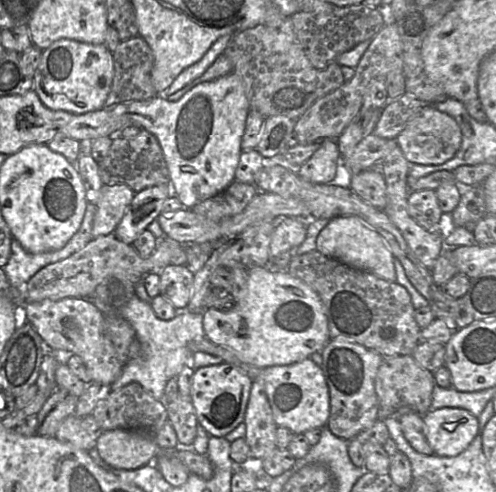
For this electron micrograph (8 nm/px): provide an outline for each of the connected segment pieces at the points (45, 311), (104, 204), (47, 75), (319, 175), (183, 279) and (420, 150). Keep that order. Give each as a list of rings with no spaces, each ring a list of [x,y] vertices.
[[[66,297],[61,300],[43,300],[25,303],[26,319],[37,331],[48,351],[68,351],[79,356],[92,383],[112,385],[121,375],[124,365],[106,334],[106,316],[88,299]]]
[[[125,184],[103,185],[93,218],[93,239],[114,233],[135,192]]]
[[[63,38],[43,50],[33,76],[33,89],[51,110],[84,114],[104,107],[113,76],[113,56],[105,44],[93,45]]]
[[[323,140],[319,148],[299,169],[298,175],[316,184],[332,184],[342,163],[336,140]]]
[[[169,265],[159,275],[160,295],[177,311],[187,309],[193,291],[194,273],[187,265]]]
[[[426,105],[408,121],[396,140],[410,164],[440,165],[457,154],[462,142],[462,133],[453,117],[433,105]]]

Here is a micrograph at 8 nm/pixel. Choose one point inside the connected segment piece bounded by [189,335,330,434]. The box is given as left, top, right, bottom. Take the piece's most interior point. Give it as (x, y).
(298, 394)

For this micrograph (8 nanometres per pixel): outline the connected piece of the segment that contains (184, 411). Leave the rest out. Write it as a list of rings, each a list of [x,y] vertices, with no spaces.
[[[190,396],[177,397],[167,403],[168,421],[175,430],[178,444],[182,447],[192,447],[197,434],[197,416]]]

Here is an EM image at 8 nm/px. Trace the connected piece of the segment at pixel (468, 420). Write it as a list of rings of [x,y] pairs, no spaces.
[[[443,407],[423,415],[426,438],[433,454],[454,457],[462,453],[476,437],[478,417],[462,408]]]

